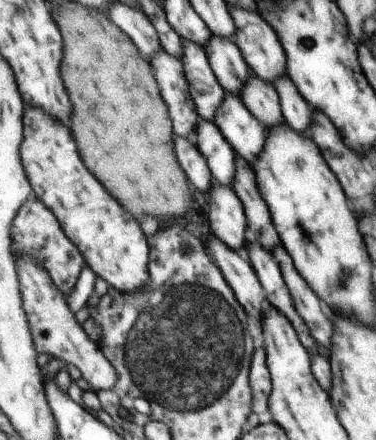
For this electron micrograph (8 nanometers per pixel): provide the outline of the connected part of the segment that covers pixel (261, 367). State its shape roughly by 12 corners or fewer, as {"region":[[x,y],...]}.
{"region":[[264,345],[251,361],[253,411],[266,419],[273,379]]}

